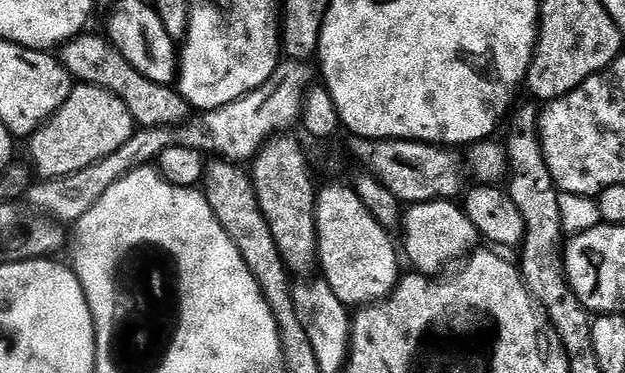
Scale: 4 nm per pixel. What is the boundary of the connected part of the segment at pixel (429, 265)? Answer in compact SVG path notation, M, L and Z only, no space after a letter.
M454 200L413 203L404 214L405 234L406 254L414 265L411 267L417 273L427 276L441 275L445 271L442 269L449 262L462 257L465 259L479 245L477 242L480 242L478 229L474 227L472 220L468 220L465 209Z

